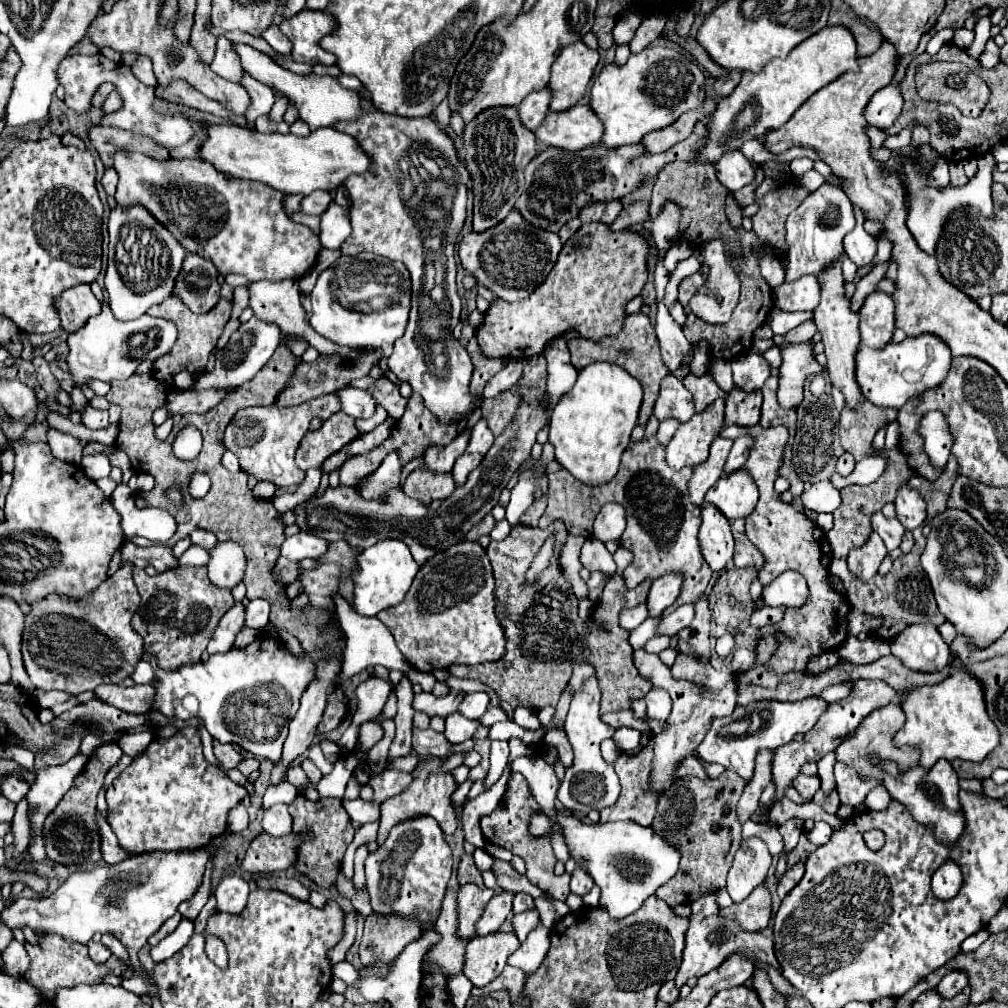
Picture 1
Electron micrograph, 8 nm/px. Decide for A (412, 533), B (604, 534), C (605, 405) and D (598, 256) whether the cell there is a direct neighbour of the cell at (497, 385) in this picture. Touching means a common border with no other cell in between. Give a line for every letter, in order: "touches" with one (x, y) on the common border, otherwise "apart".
A: touches (522, 371)
B: apart
C: apart
D: touches (515, 359)

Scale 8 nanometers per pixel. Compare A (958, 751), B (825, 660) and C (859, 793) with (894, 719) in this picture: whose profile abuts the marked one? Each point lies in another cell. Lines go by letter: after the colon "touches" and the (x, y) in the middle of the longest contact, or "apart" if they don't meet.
A: touches (905, 744)
B: apart
C: touches (857, 772)

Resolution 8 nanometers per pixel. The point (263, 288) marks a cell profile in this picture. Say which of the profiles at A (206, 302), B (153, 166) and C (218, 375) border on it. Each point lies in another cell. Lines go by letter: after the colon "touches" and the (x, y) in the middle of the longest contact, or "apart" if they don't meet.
A: apart
B: touches (274, 280)
C: touches (270, 322)

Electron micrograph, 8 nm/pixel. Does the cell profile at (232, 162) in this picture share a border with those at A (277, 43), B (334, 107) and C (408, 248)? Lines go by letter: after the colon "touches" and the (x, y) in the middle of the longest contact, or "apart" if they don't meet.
A: apart
B: touches (322, 127)
C: touches (361, 149)

